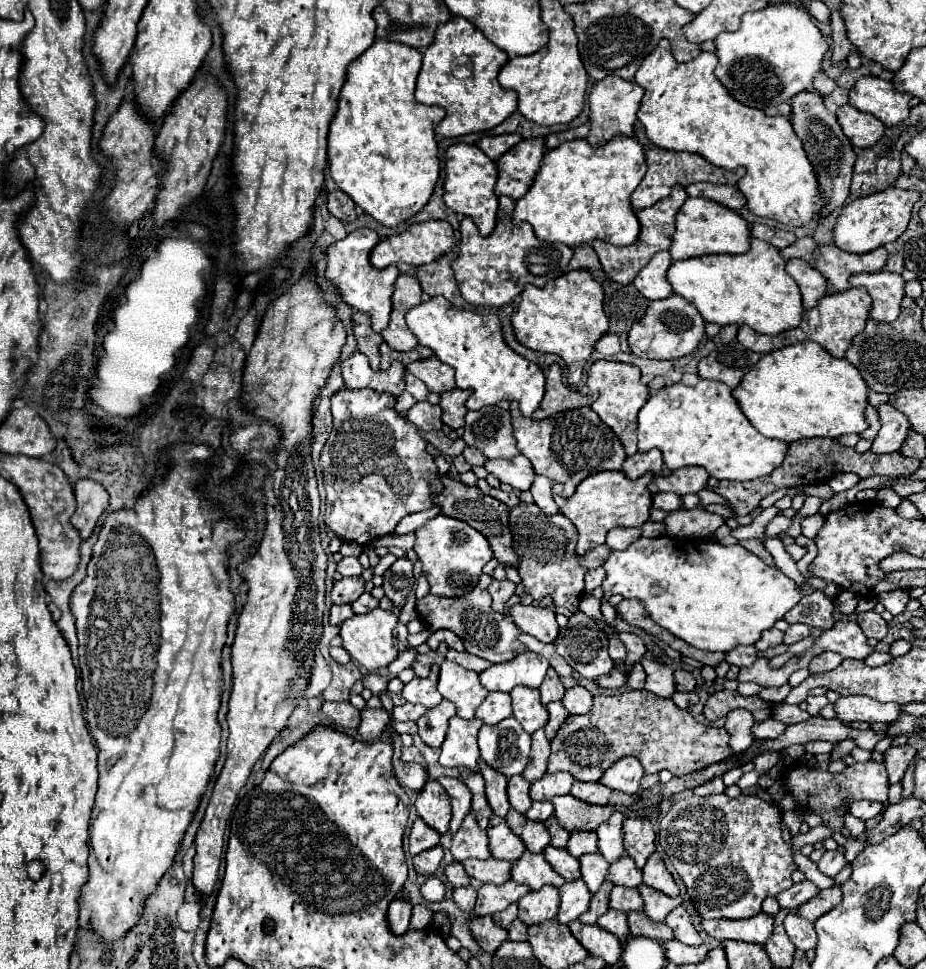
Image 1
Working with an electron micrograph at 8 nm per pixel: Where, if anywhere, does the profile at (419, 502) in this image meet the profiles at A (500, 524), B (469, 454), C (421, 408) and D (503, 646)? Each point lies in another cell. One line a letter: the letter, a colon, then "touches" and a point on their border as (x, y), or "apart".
A: touches (437, 493)
B: apart
C: touches (411, 423)
D: apart

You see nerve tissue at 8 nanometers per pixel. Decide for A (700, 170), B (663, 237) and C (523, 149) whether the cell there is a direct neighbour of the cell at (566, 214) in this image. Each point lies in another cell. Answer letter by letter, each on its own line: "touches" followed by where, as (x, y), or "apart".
A: touches (643, 175)
B: touches (623, 245)
C: touches (533, 177)

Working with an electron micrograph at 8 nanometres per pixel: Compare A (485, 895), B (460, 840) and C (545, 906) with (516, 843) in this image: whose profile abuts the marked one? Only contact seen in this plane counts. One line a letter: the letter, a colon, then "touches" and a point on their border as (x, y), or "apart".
A: apart
B: touches (488, 842)
C: apart

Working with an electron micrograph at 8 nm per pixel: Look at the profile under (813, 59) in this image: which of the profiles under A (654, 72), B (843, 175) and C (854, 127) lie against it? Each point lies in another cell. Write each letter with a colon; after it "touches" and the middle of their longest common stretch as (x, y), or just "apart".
A: touches (727, 89)
B: touches (799, 93)
C: apart

